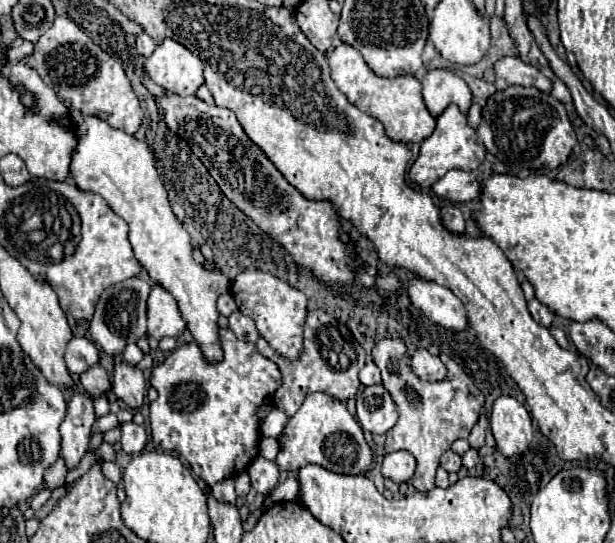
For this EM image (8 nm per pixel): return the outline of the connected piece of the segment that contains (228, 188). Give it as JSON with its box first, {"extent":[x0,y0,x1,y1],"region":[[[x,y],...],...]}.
{"extent":[155,92,355,284],"region":[[[173,92],[167,94],[167,96],[155,96],[155,102],[157,102],[157,108],[163,112],[163,120],[165,120],[167,128],[173,134],[181,134],[179,138],[185,140],[193,148],[193,154],[205,164],[209,174],[219,184],[221,192],[241,212],[245,212],[265,234],[269,234],[275,242],[279,242],[293,256],[293,260],[297,264],[311,270],[323,282],[347,284],[347,280],[351,280],[351,276],[355,276],[355,272],[353,272],[353,248],[339,240],[341,224],[339,224],[339,216],[335,214],[331,204],[327,204],[327,202],[309,202],[307,198],[303,198],[283,178],[283,174],[271,164],[271,160],[249,140],[249,136],[243,132],[241,124],[237,122],[237,118],[231,110],[209,106],[203,100],[199,100],[197,96],[179,96],[179,94],[173,94]]]}

